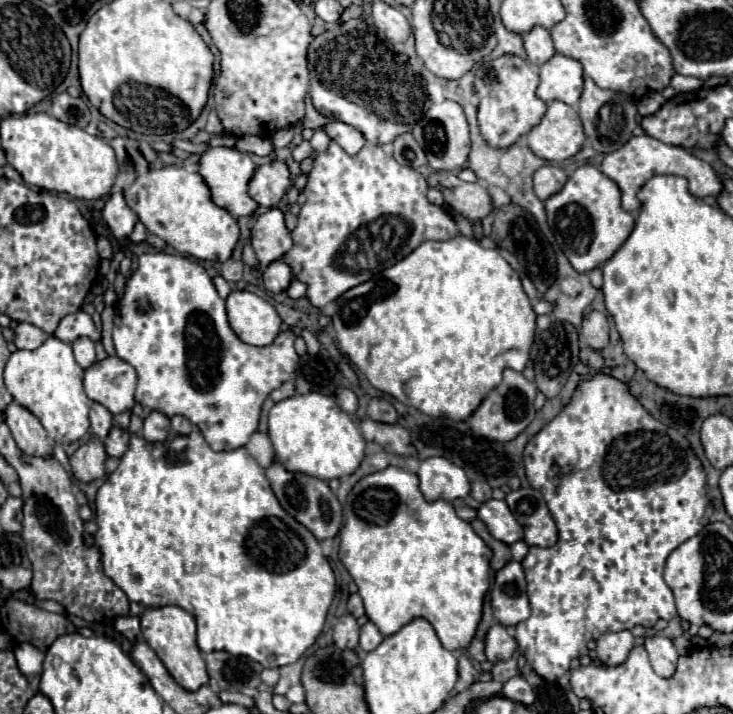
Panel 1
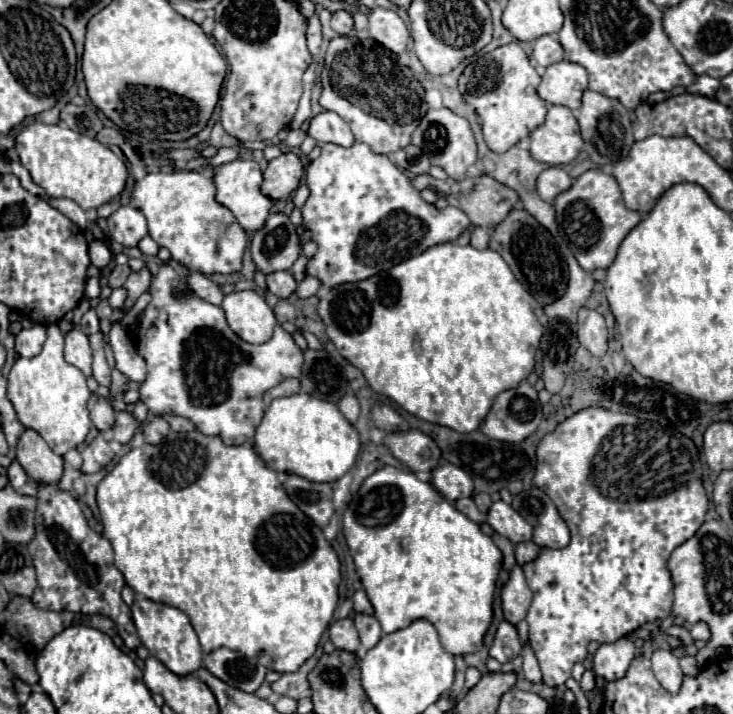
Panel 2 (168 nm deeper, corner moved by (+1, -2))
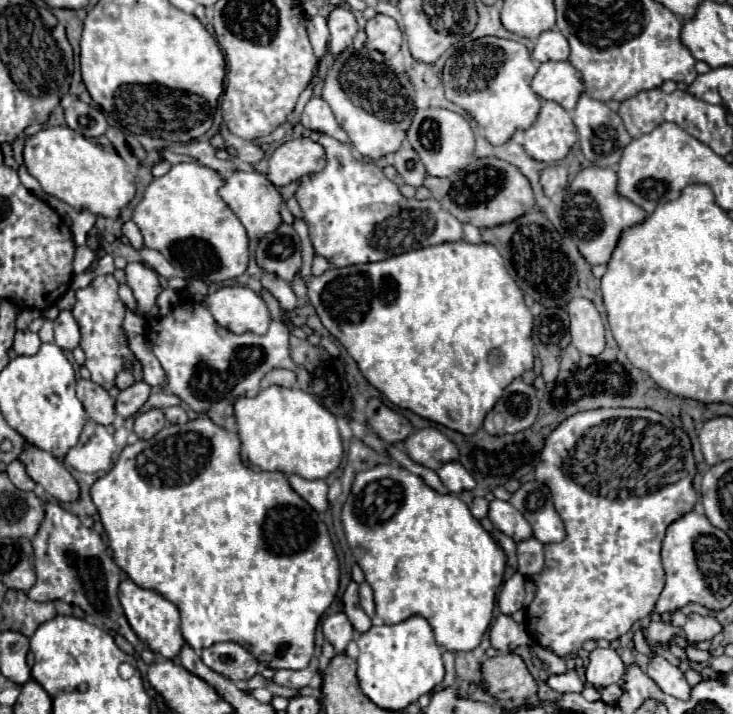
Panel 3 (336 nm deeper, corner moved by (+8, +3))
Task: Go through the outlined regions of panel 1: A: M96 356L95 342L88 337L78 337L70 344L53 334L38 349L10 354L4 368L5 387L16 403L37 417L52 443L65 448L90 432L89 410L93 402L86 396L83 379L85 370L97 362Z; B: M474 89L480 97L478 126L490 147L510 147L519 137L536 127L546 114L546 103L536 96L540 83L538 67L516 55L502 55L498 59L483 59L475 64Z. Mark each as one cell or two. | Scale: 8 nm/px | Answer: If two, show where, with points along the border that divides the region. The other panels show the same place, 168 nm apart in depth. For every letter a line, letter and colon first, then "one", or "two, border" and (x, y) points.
A: two, border (71, 344), (73, 358), (84, 370)
B: one

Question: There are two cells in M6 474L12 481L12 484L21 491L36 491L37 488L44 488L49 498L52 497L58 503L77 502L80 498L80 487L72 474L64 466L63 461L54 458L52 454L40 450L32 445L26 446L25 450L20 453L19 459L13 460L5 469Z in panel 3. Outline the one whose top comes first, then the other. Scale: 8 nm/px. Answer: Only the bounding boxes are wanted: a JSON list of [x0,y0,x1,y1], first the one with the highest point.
[[19,445,79,503],[5,459,38,491]]

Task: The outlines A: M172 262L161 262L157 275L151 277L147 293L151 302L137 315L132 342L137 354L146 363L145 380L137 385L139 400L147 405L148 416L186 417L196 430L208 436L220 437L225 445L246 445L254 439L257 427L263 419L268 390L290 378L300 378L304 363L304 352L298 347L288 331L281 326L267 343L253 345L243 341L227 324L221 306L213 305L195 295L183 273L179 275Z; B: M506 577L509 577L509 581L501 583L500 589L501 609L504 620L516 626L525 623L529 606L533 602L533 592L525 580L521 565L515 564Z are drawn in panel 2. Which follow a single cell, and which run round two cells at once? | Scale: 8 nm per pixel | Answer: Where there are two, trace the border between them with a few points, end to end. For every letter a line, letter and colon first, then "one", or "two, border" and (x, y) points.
A: one
B: one

